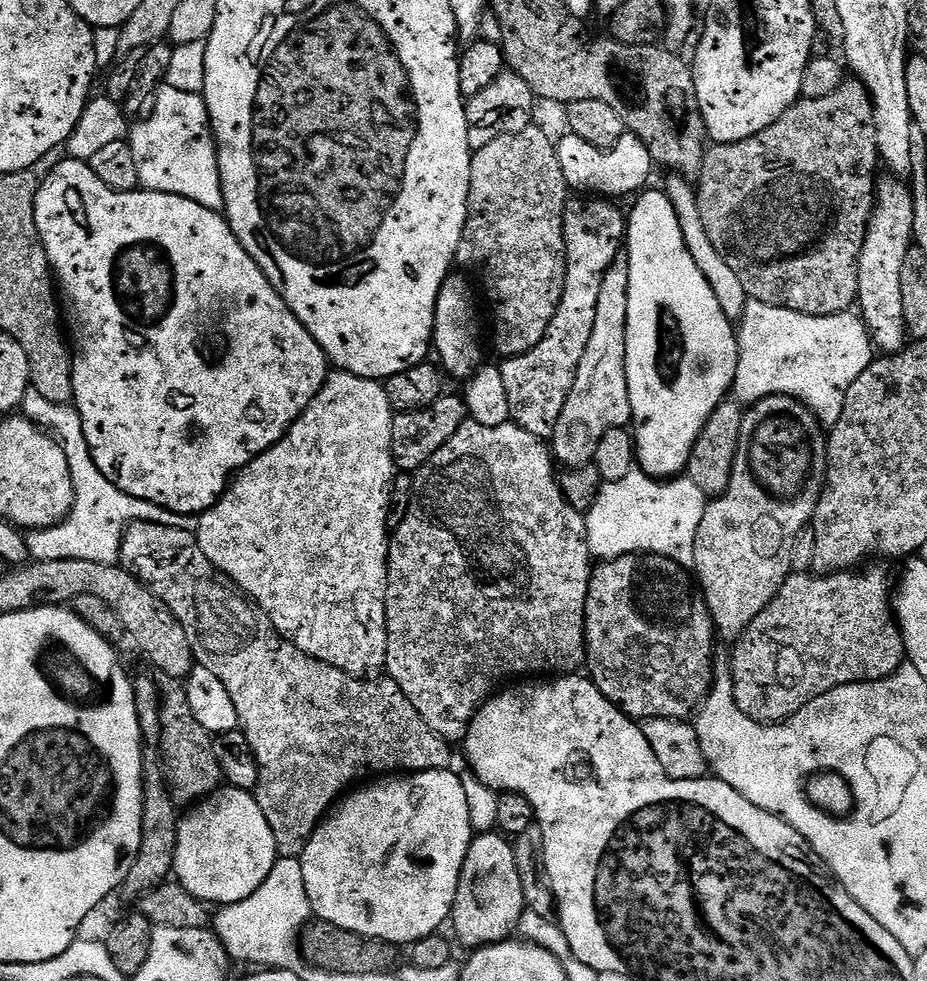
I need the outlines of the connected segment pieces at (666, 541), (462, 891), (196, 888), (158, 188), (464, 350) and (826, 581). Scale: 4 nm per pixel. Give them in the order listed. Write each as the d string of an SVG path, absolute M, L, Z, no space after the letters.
M634 470L618 482L601 487L594 506L586 514L588 548L601 561L619 556L655 554L669 556L681 566L692 563L694 538L702 526L706 497L687 478L657 478Z
M495 831L477 835L466 854L452 907L450 928L456 931L455 943L467 950L475 950L511 940L517 935L525 911L515 847Z
M224 786L199 801L189 812L192 813L185 815L178 826L175 879L191 896L209 906L250 898L266 882L266 874L270 874L278 859L270 822L266 822L266 814L262 814L255 795Z
M199 40L177 45L173 49L165 84L156 90L153 97L152 112L146 120L131 129L128 141L134 153L134 163L138 165L141 189L162 194L178 194L182 198L190 198L190 202L198 202L198 206L206 206L206 210L223 213L224 195L218 170L216 139L212 136L208 107L201 95L205 86L206 44L207 41Z
M449 274L444 280L442 290L438 290L432 343L435 355L436 352L440 355L439 367L451 379L453 376L454 379L460 380L459 382L466 382L480 369L485 356L480 349L480 324L476 321L476 300L472 297L473 281L467 275L456 275Z
M867 568L827 574L795 573L789 576L787 582L781 586L778 594L770 602L770 606L766 606L766 610L762 610L762 614L758 614L758 618L754 618L754 622L750 622L750 626L746 626L740 639L731 645L732 664L730 663L732 698L736 700L738 710L742 710L742 714L746 714L759 724L780 724L783 720L788 720L794 714L798 714L798 710L802 710L802 706L806 706L811 700L830 690L841 688L847 684L871 684L874 680L884 680L887 676L894 675L902 667L906 660L904 639L900 633L900 625L896 622L890 592L888 596L888 576L880 568Z

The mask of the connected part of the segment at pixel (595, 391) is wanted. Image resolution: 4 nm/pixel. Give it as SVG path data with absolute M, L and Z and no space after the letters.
M621 258L606 270L606 278L602 278L602 290L598 294L598 310L594 310L594 331L590 334L590 342L586 345L586 354L582 354L582 362L578 366L578 374L574 378L574 386L566 398L566 406L562 406L562 414L558 418L558 426L554 426L554 434L550 437L550 451L557 461L564 463L565 469L581 468L593 463L598 450L598 442L610 434L615 428L628 428L632 423L632 407L630 406L630 390L626 378L626 314L630 310L630 270L627 259Z

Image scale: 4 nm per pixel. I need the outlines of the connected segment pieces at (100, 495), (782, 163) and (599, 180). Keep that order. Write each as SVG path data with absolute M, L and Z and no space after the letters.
M29 388L22 405L22 412L28 419L39 424L59 440L66 454L66 462L70 462L70 478L74 482L74 506L71 514L53 528L41 528L27 533L28 554L33 561L54 562L66 558L82 558L82 562L115 564L120 560L124 531L128 529L128 525L139 520L149 520L155 524L174 526L195 533L198 527L197 517L179 516L176 512L134 498L118 490L118 486L114 486L114 482L110 482L110 478L106 478L106 474L98 470L90 454L86 434L82 430L82 418L75 406L50 402L50 398L42 398L38 390Z
M845 79L844 85L826 98L797 100L794 106L790 106L790 110L786 110L786 114L782 114L782 118L778 118L778 122L774 122L774 126L766 126L766 130L742 142L712 144L709 147L704 153L698 183L695 185L698 210L702 210L702 226L706 226L706 235L710 242L714 242L714 250L718 250L723 260L734 269L734 274L738 274L738 279L742 281L742 286L751 299L801 312L807 316L833 316L839 312L848 312L851 304L853 307L857 303L858 258L862 254L862 242L866 238L872 208L876 205L876 164L878 168L880 163L880 149L876 147L872 96L864 89L860 80Z
M625 131L613 148L603 149L591 146L590 142L578 138L577 135L567 133L561 141L557 141L559 166L562 168L563 177L571 191L592 196L606 198L620 198L639 193L654 171L650 158L649 147L633 132Z

